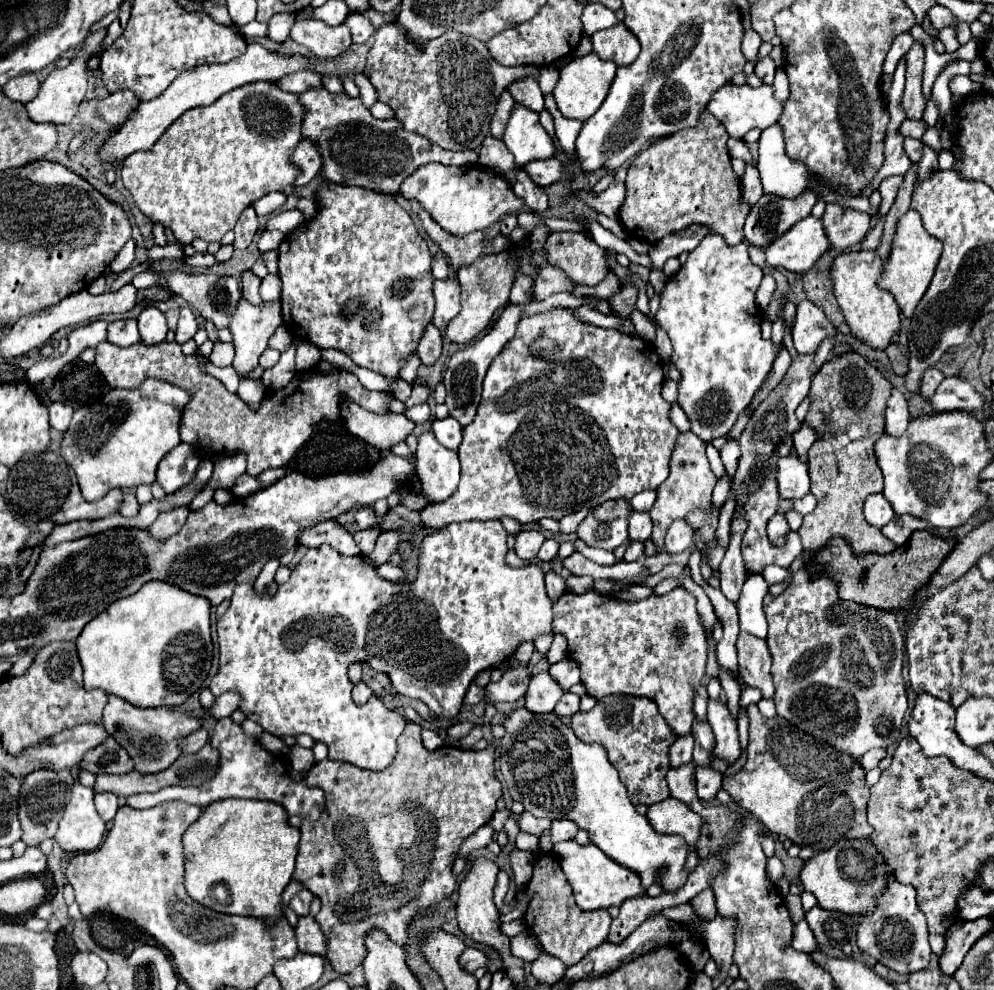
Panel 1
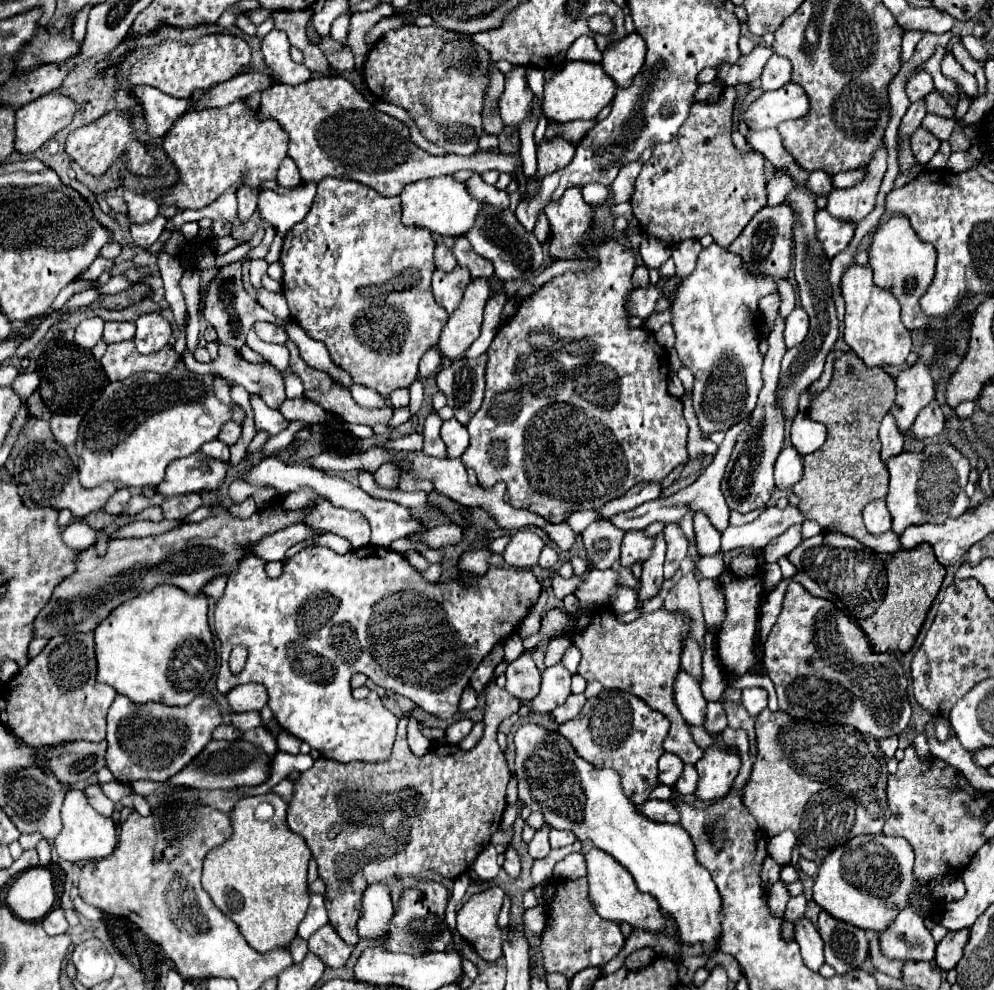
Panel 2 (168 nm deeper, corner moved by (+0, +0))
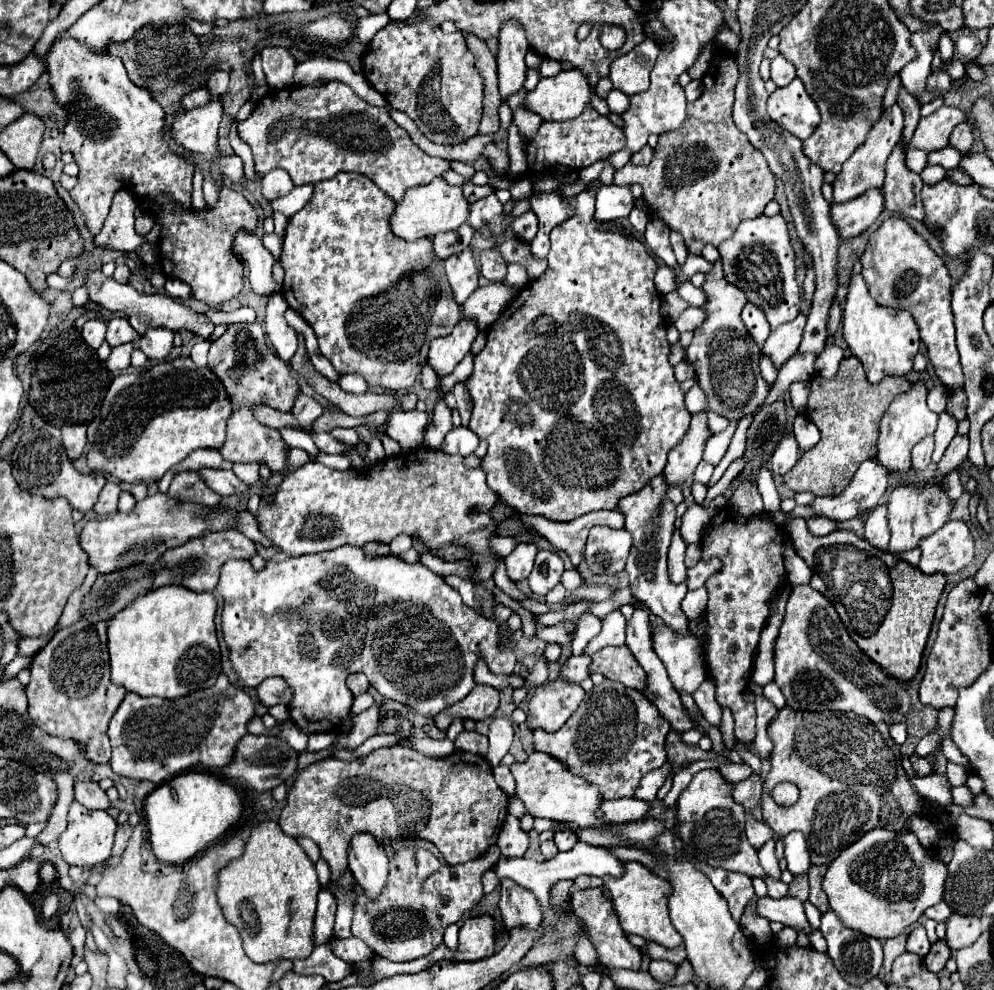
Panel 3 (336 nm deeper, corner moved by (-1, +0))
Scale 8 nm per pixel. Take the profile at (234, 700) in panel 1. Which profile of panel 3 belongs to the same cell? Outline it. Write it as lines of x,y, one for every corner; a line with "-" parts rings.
275,676
267,678
263,684
257,686
257,696
265,706
275,706
275,704
287,706
289,700
293,698
293,690
289,688
289,684
285,684
285,680

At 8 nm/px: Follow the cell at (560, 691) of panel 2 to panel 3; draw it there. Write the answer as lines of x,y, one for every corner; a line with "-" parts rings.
571,656
569,664
565,668
565,678
571,684
579,684
581,680
585,680
589,676
589,664
591,664
591,656

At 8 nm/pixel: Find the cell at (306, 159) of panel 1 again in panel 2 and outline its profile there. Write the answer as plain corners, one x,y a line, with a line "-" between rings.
286,156
286,160
280,164
278,168
278,184
284,188
296,188
296,184
300,184
300,172
296,168
296,164
292,162
290,156

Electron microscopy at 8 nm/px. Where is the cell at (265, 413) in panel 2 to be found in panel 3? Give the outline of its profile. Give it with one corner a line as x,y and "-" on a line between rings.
335,428
330,434
338,441
349,445
356,446
360,442
360,436
353,428

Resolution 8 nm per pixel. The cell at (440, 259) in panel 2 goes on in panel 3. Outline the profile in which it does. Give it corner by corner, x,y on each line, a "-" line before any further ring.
461,224
461,228
453,230
453,232
443,232
443,234
437,234
433,238
433,246
435,246
435,254
439,258
449,258
451,254
457,254
457,252
463,252
471,238
473,238
473,228
469,224

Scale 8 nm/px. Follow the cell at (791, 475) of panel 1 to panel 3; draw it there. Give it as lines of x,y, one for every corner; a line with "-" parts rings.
785,434
771,456
771,470
775,474
783,476
785,472
789,472
797,464
799,456
801,456
801,452
797,446
797,440
793,438
793,434

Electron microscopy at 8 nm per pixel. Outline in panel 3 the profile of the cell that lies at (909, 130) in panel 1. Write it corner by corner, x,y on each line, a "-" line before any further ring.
969,122
959,124
959,126
951,132
949,146
957,148
961,156
967,156
967,154
971,152
971,146
973,146
973,132
971,132
971,124
969,124

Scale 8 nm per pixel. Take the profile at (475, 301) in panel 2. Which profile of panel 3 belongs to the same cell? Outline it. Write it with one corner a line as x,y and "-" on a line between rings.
461,320
449,336
433,340
429,348
427,364
435,370
439,378
447,376
469,352
475,336
477,336
477,324
469,320

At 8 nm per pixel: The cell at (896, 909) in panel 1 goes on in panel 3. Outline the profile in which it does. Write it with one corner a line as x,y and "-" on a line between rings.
917,926
907,938
907,952
913,952
913,954
919,954
919,956
927,956
929,948
931,948
931,942
929,942
929,938
925,934
925,928

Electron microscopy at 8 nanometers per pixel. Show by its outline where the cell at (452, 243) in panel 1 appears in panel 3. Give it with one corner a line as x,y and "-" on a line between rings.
497,250
481,252
481,274
491,282
503,282
507,274
507,264
501,260
501,254

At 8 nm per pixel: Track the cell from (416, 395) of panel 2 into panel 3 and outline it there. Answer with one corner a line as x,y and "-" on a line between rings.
417,410
403,412
397,411
389,415
385,432
403,446
403,450
411,450
423,444
425,428
429,424
426,412

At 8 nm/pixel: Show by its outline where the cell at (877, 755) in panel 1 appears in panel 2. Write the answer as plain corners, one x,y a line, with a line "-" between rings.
896,736
880,740
880,742
878,742
878,748
880,748
880,752
882,752
884,758
894,758
894,752
896,752
896,748
898,748
898,740
896,740

